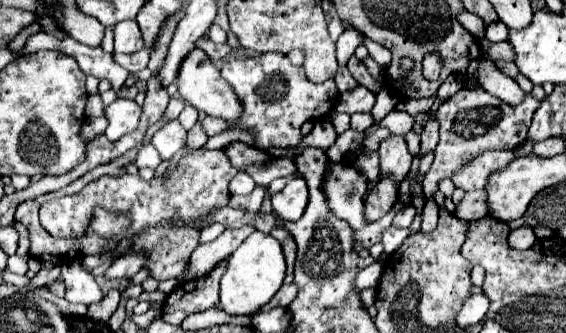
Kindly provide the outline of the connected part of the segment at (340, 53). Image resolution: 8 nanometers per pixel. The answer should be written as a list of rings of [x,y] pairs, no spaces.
[[[349,28],[349,30],[345,30],[339,36],[339,40],[337,40],[337,60],[339,60],[339,66],[347,66],[347,60],[353,56],[353,52],[355,52],[355,48],[359,44],[363,44],[363,36],[355,28]]]

